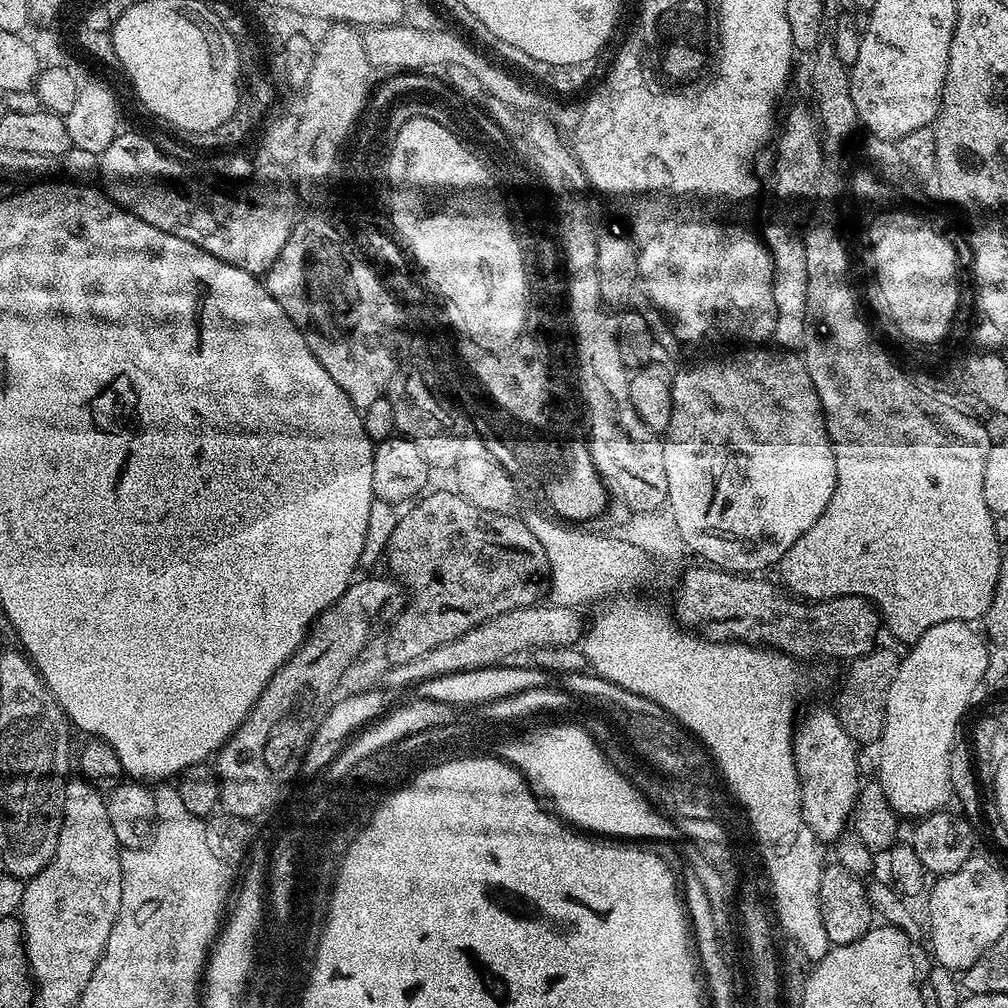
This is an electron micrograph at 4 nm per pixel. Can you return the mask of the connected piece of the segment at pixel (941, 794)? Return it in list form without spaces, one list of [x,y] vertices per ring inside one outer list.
[[[951,620],[950,622],[938,622],[938,626],[930,626],[930,630],[926,630],[926,634],[922,634],[922,638],[918,638],[915,644],[907,649],[908,653],[903,653],[900,665],[898,666],[898,674],[894,674],[894,682],[890,682],[890,694],[886,698],[886,722],[884,723],[884,732],[878,741],[878,749],[880,748],[880,776],[878,783],[882,786],[882,790],[886,794],[886,798],[890,802],[890,806],[896,812],[897,817],[916,816],[915,818],[923,818],[929,816],[932,812],[939,812],[949,807],[948,799],[954,794],[954,788],[948,783],[948,772],[945,772],[945,764],[948,762],[948,745],[957,742],[958,734],[956,731],[960,728],[960,721],[965,719],[962,709],[965,701],[972,692],[973,684],[980,679],[981,672],[984,671],[984,648],[981,648],[980,641],[972,634],[971,623],[963,620]]]

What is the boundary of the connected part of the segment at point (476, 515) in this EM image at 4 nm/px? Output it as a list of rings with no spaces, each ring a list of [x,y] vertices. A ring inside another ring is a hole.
[[[429,491],[421,495],[411,505],[413,508],[397,519],[394,534],[390,534],[386,565],[393,572],[389,573],[407,591],[398,623],[387,629],[388,641],[384,644],[384,652],[392,664],[414,662],[414,658],[422,658],[422,654],[462,638],[462,634],[474,630],[479,624],[535,604],[543,597],[540,596],[543,592],[545,595],[550,580],[546,550],[542,550],[542,542],[534,538],[528,523],[508,512],[482,510],[477,501],[468,500],[459,491],[451,491]]]

